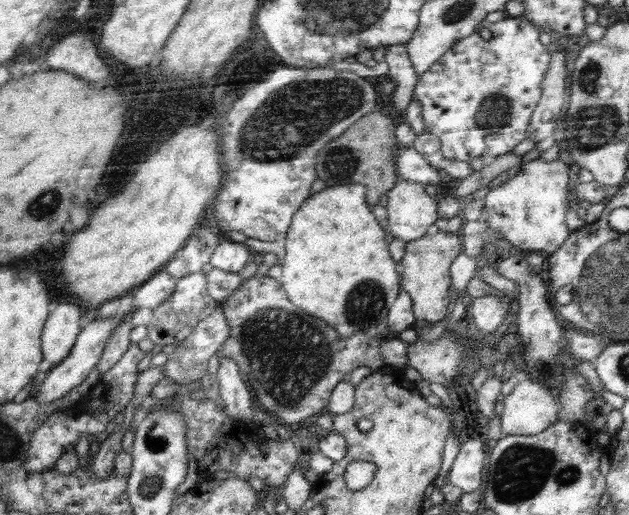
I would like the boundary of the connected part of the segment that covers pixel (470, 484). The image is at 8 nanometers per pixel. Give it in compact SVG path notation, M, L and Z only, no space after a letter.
M480 439L462 440L460 452L449 476L450 482L464 493L475 492L481 484L485 444Z

